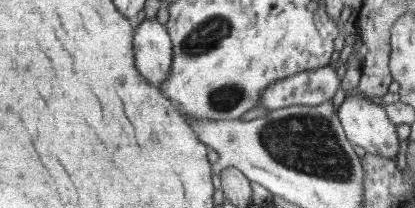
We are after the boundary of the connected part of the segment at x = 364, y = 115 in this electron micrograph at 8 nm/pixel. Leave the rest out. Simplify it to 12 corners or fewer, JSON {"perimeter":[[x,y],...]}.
{"perimeter":[[355,92],[338,116],[362,153],[395,159],[397,125],[387,110]]}

